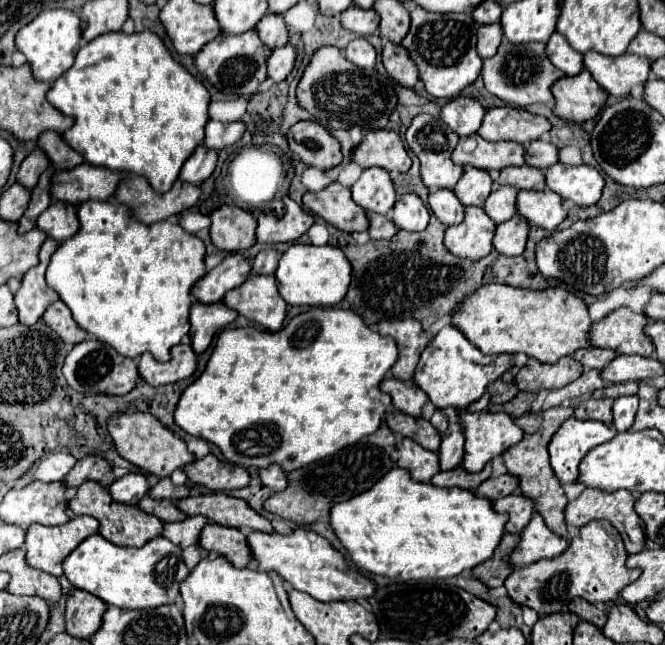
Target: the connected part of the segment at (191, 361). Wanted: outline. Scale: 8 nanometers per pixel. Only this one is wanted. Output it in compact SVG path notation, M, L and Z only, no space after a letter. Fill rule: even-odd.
M181 342L173 346L171 360L169 362L155 362L151 354L143 354L139 358L139 376L151 386L163 386L171 384L183 378L189 378L195 372L195 352L191 344Z

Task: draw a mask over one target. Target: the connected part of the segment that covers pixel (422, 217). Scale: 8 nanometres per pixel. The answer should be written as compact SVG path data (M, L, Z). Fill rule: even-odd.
M405 194L393 206L393 224L407 232L425 230L429 224L429 210L417 194Z

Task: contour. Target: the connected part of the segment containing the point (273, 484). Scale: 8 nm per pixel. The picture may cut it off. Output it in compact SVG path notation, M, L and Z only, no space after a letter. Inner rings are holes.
M277 464L259 470L259 476L261 476L261 482L265 486L269 486L271 490L275 490L275 492L281 492L281 490L285 490L285 486L289 486L287 472L281 466L277 466Z

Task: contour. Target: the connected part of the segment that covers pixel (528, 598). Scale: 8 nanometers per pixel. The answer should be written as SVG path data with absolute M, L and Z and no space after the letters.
M597 520L585 524L579 536L571 538L569 548L557 558L547 558L523 568L515 568L507 576L505 588L507 594L517 604L531 606L533 610L537 610L539 616L563 612L565 606L577 596L585 598L591 604L609 602L609 600L617 600L621 590L629 582L635 582L635 578L641 574L641 570L637 568L627 568L625 560L627 560L627 550L617 530L613 530L609 522Z

